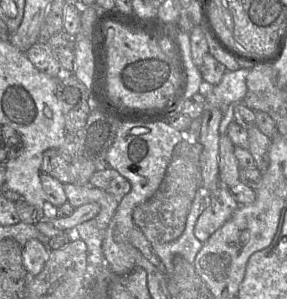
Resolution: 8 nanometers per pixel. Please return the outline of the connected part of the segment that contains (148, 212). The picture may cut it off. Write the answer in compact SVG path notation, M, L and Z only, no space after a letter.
M181 141L173 150L173 157L156 193L139 204L133 211L135 227L140 229L151 244L168 243L178 239L184 232L192 202L201 187L199 160L202 145L199 142Z

